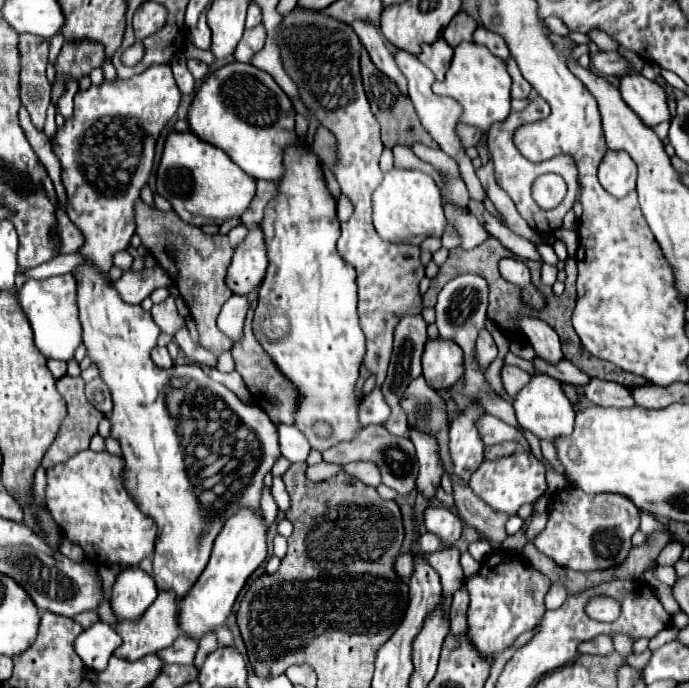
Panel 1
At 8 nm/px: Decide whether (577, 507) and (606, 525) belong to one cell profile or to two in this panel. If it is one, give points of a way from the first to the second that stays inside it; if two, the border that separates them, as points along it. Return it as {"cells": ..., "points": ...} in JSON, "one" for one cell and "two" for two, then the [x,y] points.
{"cells":"one","points":[[587,525]]}

